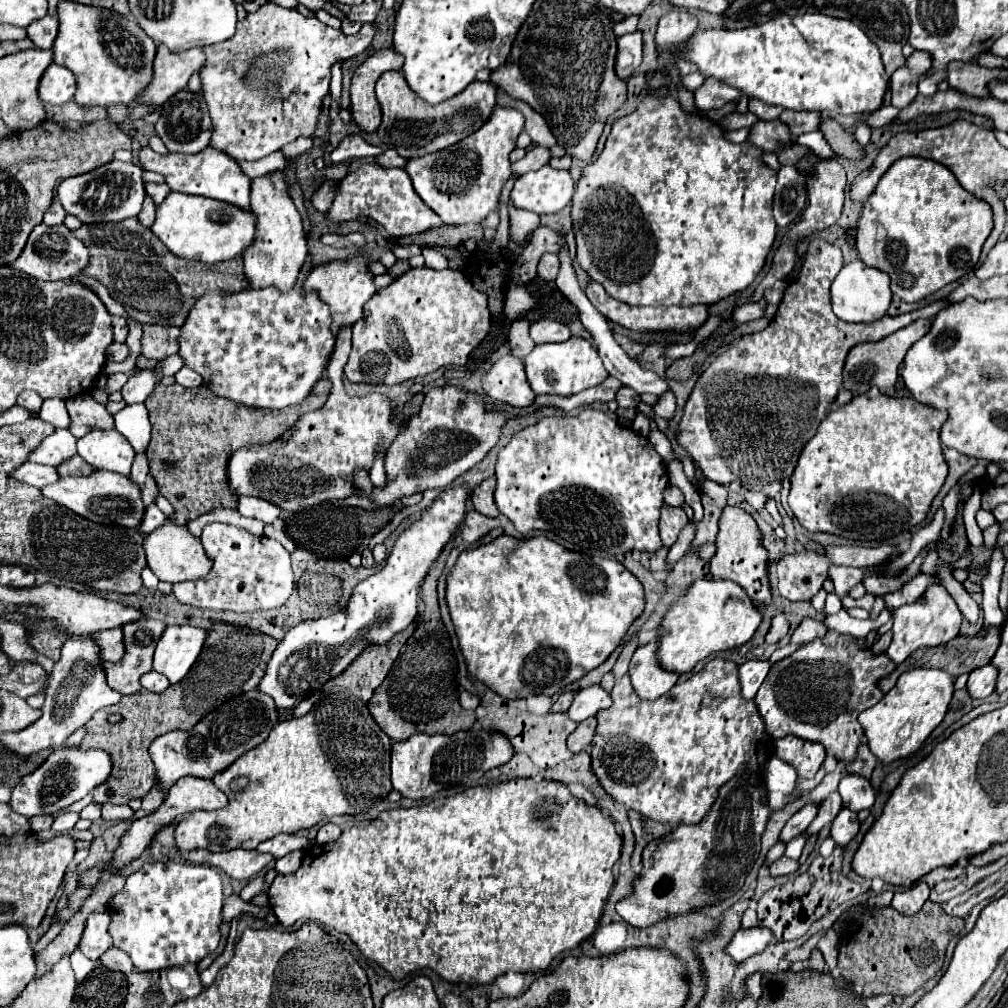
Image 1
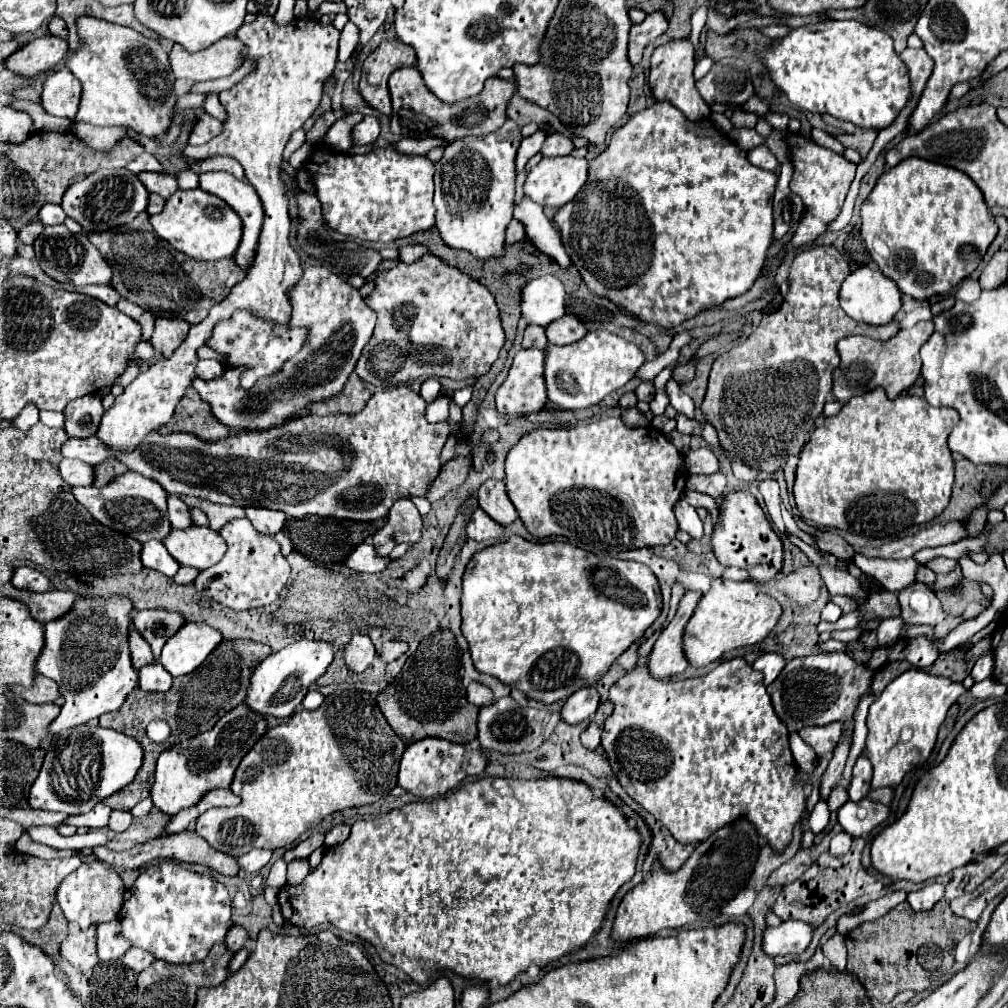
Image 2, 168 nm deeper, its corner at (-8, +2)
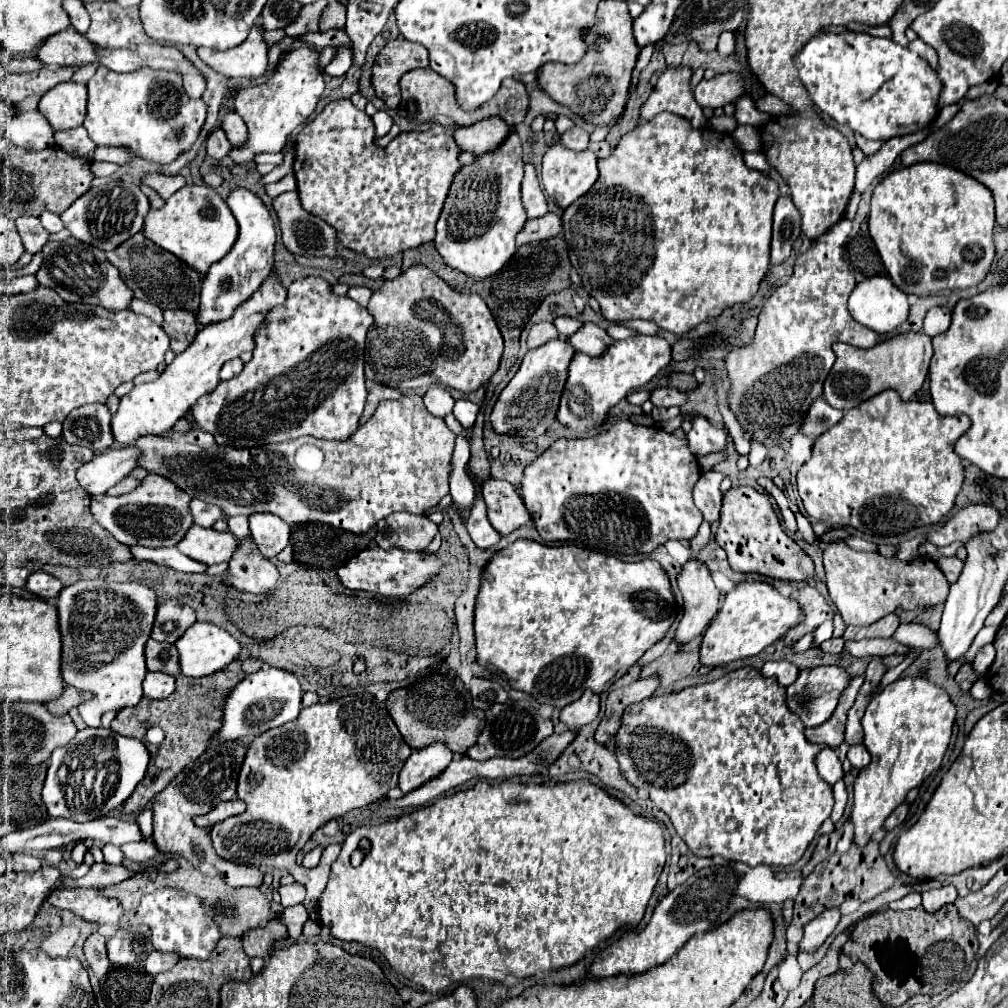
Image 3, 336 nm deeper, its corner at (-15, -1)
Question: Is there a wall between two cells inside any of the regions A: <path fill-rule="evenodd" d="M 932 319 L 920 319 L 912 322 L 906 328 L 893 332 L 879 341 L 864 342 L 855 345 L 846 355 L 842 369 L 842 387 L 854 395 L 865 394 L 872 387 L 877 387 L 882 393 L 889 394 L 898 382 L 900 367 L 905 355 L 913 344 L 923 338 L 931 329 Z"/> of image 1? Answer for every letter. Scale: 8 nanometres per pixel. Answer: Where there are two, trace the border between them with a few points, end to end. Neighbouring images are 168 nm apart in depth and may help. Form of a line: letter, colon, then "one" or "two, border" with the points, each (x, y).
A: one

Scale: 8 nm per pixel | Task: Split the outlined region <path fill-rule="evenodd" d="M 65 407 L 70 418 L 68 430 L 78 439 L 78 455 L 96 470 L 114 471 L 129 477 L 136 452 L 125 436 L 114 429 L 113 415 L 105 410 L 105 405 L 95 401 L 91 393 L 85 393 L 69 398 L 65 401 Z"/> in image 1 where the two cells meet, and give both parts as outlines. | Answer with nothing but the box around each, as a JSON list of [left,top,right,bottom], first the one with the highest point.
[[65,393,114,439],[76,429,135,475]]

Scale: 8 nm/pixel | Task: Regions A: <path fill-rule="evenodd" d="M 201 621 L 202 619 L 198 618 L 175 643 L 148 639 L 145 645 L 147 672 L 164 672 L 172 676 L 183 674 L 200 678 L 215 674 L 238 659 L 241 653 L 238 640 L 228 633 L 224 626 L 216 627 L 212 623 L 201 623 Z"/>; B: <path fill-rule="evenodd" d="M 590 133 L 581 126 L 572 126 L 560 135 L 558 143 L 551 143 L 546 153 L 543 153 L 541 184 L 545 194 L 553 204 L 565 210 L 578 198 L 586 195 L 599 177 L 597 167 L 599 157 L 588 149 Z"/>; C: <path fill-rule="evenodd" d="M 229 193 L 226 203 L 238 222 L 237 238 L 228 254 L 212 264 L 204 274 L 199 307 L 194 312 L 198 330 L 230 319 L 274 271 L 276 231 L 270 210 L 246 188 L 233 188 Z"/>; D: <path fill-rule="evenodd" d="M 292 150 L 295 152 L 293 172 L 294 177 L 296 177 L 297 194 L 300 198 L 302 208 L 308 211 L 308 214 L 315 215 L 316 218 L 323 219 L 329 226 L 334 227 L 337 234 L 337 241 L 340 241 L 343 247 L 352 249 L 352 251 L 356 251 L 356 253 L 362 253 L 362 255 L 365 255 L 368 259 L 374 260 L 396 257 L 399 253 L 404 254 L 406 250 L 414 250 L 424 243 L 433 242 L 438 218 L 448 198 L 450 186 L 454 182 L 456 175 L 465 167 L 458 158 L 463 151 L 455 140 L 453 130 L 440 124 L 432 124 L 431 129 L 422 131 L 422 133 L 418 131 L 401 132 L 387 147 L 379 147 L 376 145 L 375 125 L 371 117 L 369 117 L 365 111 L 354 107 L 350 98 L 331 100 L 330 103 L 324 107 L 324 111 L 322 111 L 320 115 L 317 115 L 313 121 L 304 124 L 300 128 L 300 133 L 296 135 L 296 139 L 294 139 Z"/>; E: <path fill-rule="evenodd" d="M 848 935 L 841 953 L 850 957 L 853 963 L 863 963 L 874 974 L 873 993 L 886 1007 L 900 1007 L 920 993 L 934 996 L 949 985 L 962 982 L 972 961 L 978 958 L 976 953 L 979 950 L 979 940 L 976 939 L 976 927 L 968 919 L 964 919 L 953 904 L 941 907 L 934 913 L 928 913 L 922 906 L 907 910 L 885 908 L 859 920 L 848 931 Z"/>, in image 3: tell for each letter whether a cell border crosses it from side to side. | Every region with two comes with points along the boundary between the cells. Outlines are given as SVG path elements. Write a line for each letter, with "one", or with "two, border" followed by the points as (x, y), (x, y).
A: two, border (174, 643), (178, 658), (181, 673)
B: two, border (560, 142), (573, 150), (587, 148)
C: one
D: one
E: one

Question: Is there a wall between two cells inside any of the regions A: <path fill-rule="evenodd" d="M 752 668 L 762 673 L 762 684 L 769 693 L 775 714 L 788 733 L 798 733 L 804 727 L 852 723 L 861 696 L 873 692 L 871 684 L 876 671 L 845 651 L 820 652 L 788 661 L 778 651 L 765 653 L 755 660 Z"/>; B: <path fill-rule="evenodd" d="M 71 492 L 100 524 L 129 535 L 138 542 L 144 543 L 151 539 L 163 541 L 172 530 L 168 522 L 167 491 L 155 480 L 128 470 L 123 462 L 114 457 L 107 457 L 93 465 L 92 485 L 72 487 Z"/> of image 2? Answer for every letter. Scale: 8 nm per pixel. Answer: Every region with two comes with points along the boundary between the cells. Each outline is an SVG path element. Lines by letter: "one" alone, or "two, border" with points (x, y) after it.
A: two, border (786, 661), (776, 677), (766, 687)
B: two, border (128, 471), (120, 473), (101, 486), (92, 485)

